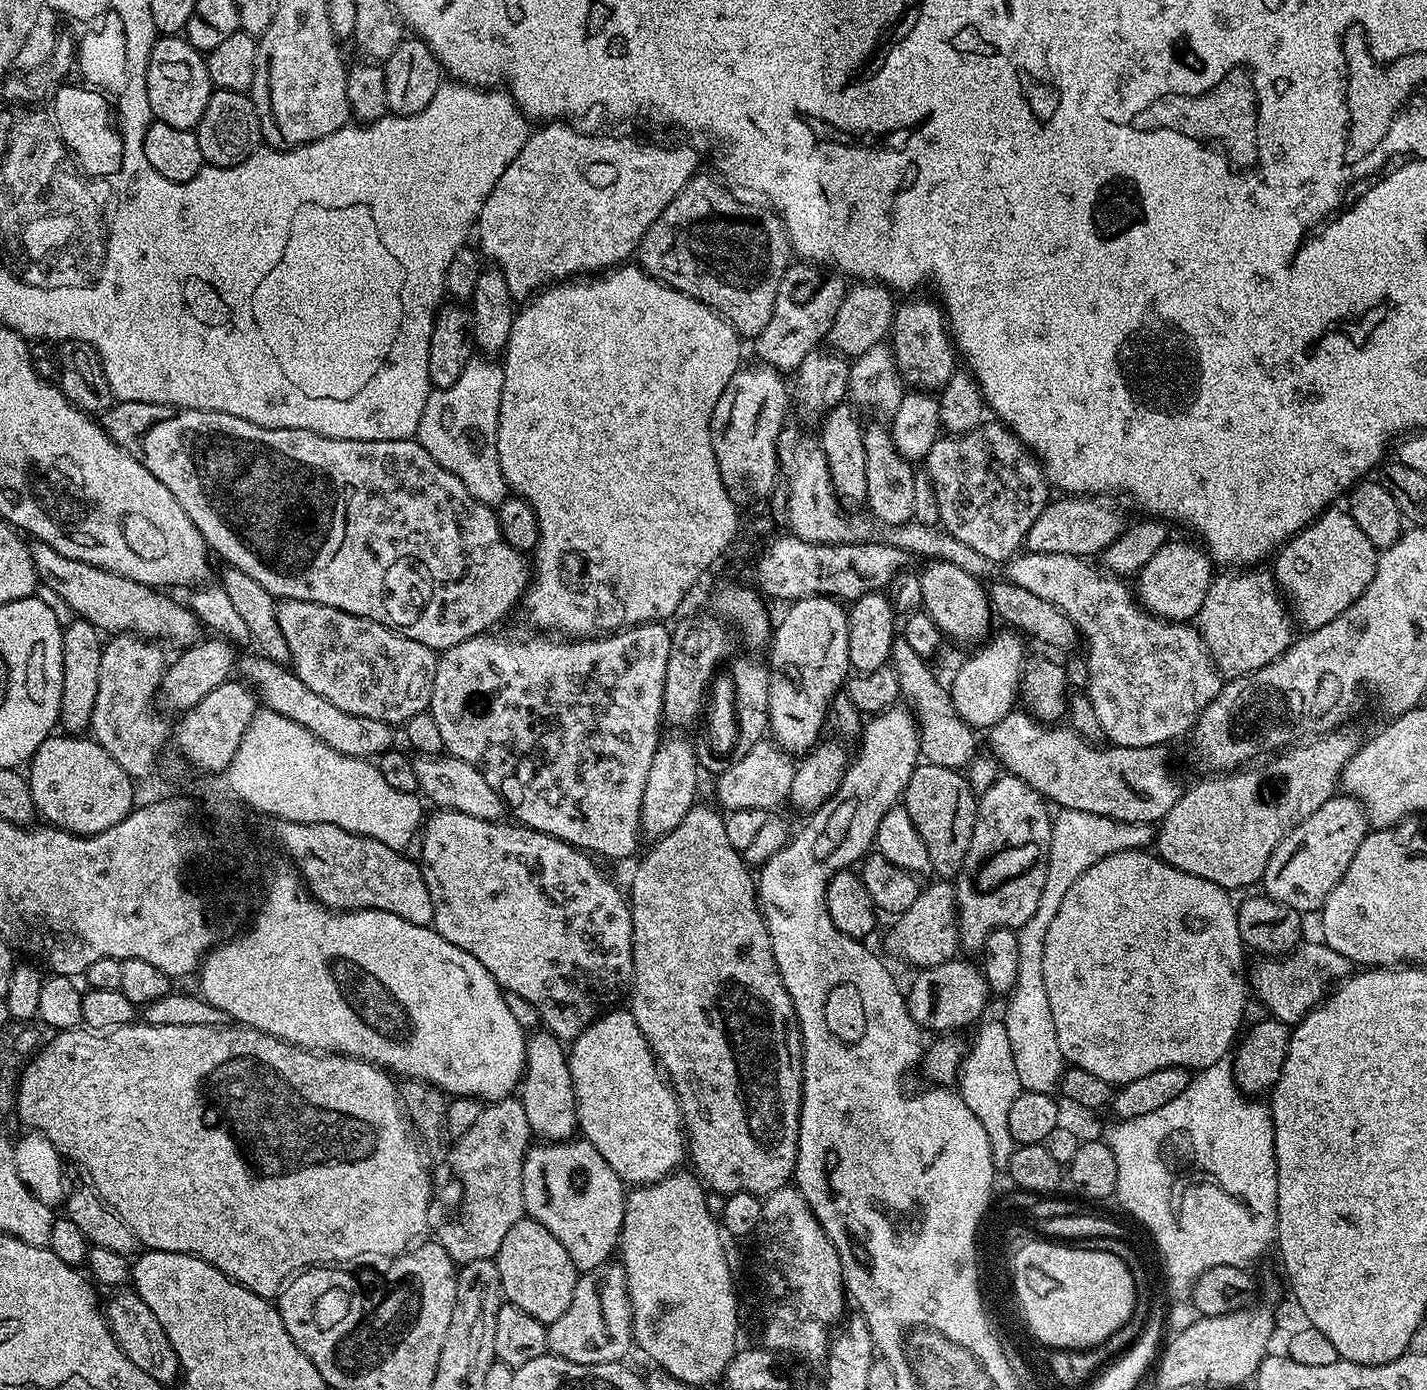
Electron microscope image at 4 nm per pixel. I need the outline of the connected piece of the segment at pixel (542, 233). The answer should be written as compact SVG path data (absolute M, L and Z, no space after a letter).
M548 122L529 135L526 146L518 150L518 158L506 166L502 178L494 182L494 190L486 198L486 202L480 211L478 221L478 233L480 232L480 244L478 248L485 257L488 256L493 265L500 269L500 272L506 278L506 286L510 290L513 298L531 297L539 293L545 286L555 285L557 282L567 281L569 278L584 278L589 274L600 274L605 270L611 270L617 266L623 265L629 259L628 256L637 251L640 247L640 239L650 230L654 218L674 202L678 190L686 186L686 182L697 175L700 164L700 156L688 144L676 144L673 148L667 148L664 144L647 144L644 140L635 140L632 136L624 136L619 140L616 136L587 136L584 132L579 132L576 128L571 128L568 122Z

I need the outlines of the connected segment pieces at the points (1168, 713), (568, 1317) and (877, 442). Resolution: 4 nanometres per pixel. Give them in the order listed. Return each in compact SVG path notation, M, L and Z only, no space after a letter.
M1025 551L1023 554L1014 556L1003 565L1003 579L1009 580L1014 586L1022 586L1022 590L1030 590L1030 594L1038 594L1038 598L1046 598L1054 606L1058 606L1074 622L1079 635L1088 643L1088 686L1086 686L1087 696L1090 702L1094 704L1094 711L1098 714L1098 720L1101 722L1101 728L1105 737L1117 748L1154 748L1167 745L1167 740L1176 740L1179 736L1187 737L1192 729L1196 727L1196 720L1206 710L1214 698L1218 698L1222 687L1222 677L1208 652L1206 642L1200 636L1199 627L1193 626L1188 622L1179 620L1164 620L1160 616L1154 615L1140 603L1135 591L1128 588L1123 579L1119 576L1113 576L1111 572L1103 567L1092 565L1091 559L1083 556L1071 556L1070 554L1038 554L1037 552Z
M609 1262L589 1272L577 1275L574 1298L570 1306L566 1306L566 1314L548 1325L548 1350L553 1356L561 1356L570 1362L579 1364L618 1364L625 1358L628 1351L633 1351L632 1338L632 1307L628 1297L628 1283L624 1273L624 1265Z
M872 422L876 424L867 425L864 428L864 445L866 446L866 508L870 513L873 521L888 524L889 529L897 528L900 524L909 523L914 514L914 478L916 472L913 465L906 458L902 458L902 454L898 454L898 450L892 441L891 431L887 427L884 428L883 423Z

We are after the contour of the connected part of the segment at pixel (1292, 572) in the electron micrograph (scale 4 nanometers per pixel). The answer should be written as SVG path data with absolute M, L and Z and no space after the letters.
M1340 506L1325 508L1312 523L1305 526L1303 532L1296 533L1274 556L1276 583L1295 623L1299 627L1301 624L1301 629L1311 630L1326 626L1326 622L1334 622L1334 618L1338 618L1338 614L1342 614L1342 610L1351 606L1364 593L1366 586L1370 586L1377 555L1378 549L1370 542L1370 538L1366 538L1366 534L1362 534L1362 530L1358 530L1347 510Z

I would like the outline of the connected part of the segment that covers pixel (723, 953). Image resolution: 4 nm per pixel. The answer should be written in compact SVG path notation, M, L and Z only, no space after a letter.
M694 806L686 814L686 818L682 818L682 822L678 822L678 826L674 826L674 830L670 830L670 834L661 836L659 840L651 845L652 849L639 857L640 865L636 868L636 873L632 876L632 896L630 892L630 907L632 909L632 971L630 973L630 996L632 992L632 1005L630 1011L634 1022L638 1026L638 1030L642 1030L642 1034L648 1039L648 1044L652 1048L652 1055L655 1056L657 1064L660 1065L667 1081L672 1085L673 1092L676 1093L676 1100L680 1103L680 1112L684 1115L684 1130L686 1133L686 1152L690 1157L691 1167L694 1169L695 1175L713 1193L723 1197L733 1196L739 1192L749 1192L758 1197L765 1197L769 1192L785 1187L793 1179L796 1171L796 1155L798 1154L798 1130L800 1129L800 1107L802 1106L802 1098L804 1097L804 1039L800 1036L800 1023L796 1017L794 1010L794 1002L790 998L790 994L786 990L786 986L780 977L778 966L774 962L774 950L770 946L770 934L768 927L764 921L764 914L760 907L760 901L756 894L756 880L750 871L748 864L745 863L743 855L734 850L734 846L730 846L729 840L726 838L726 826L724 825L724 816L721 815L715 807L700 808Z

